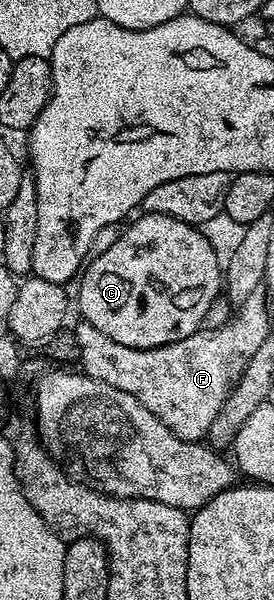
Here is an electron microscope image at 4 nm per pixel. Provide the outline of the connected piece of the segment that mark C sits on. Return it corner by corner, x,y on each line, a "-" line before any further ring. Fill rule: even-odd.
142,213
140,217
134,217
128,223
130,226
127,228
125,226
120,231
115,244
111,245
111,248
107,252
84,267
83,273
79,278
81,287
77,290
77,298
75,294
75,306
76,309
77,306
81,309
80,317
84,321
90,322
95,328
99,328
99,332
103,332
103,336
111,336
111,340
119,340
119,344
127,344
127,348
146,350
147,348
166,346
168,342
178,342
187,336
198,333
202,329
205,317
207,316
207,308
211,308
211,304
219,297
223,290
223,265
216,258
215,251
211,248
211,244
208,242
207,236
204,235
201,228
191,225
190,222
175,220
175,216

